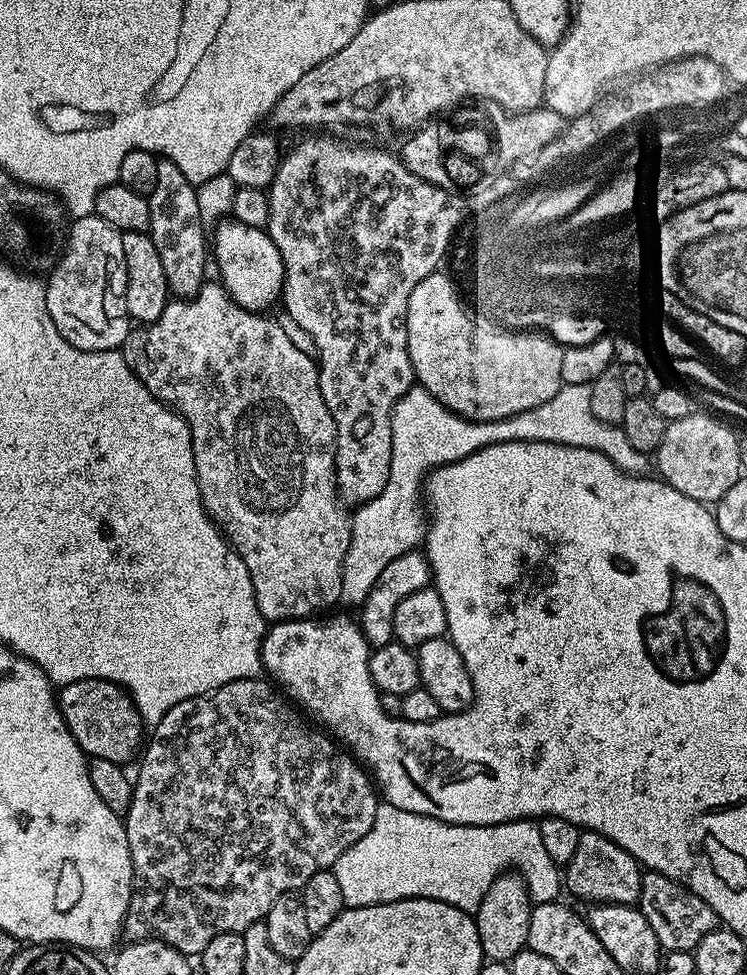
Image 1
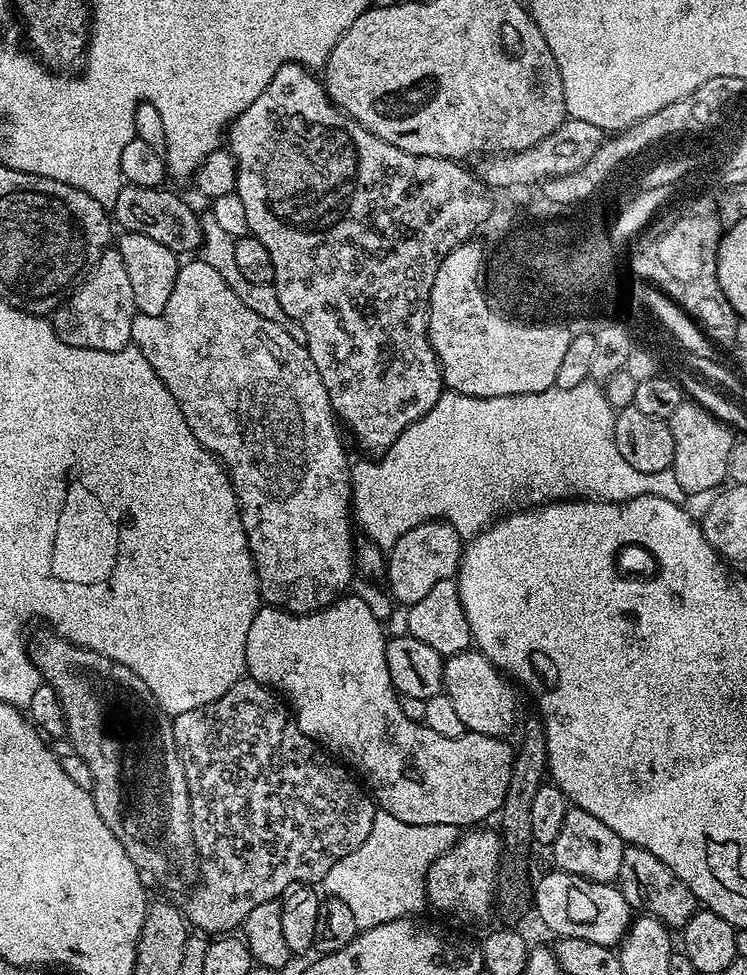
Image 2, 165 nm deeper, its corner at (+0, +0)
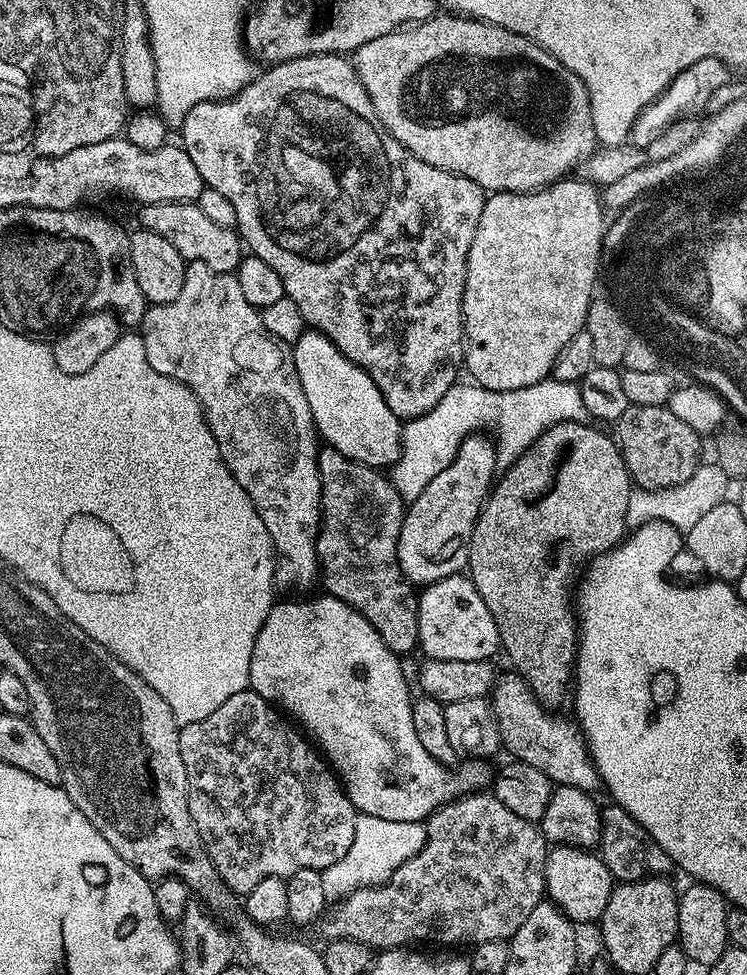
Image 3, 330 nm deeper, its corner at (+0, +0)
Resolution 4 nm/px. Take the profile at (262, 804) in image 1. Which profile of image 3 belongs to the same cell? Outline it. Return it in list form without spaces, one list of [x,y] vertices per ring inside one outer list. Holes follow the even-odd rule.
[[[245,690],[234,694],[234,698],[226,698],[226,702],[222,702],[222,706],[218,706],[218,710],[210,714],[210,718],[202,718],[202,722],[186,724],[180,729],[180,749],[182,750],[182,762],[186,766],[190,814],[196,819],[197,828],[201,829],[206,837],[206,847],[214,862],[216,872],[224,879],[224,885],[233,894],[247,894],[250,890],[254,890],[254,886],[258,886],[258,882],[262,882],[262,878],[267,876],[287,878],[303,868],[323,870],[334,866],[334,862],[338,862],[338,858],[342,858],[342,854],[350,850],[350,842],[354,842],[354,826],[358,813],[348,795],[345,794],[344,785],[340,783],[335,771],[322,759],[321,753],[287,722],[289,723],[273,705],[269,704],[266,698],[262,698],[254,691]]]

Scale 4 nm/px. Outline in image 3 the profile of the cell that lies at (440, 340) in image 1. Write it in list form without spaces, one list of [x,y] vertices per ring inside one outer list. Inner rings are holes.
[[[579,178],[557,180],[539,188],[536,192],[494,192],[485,199],[482,206],[482,218],[478,218],[478,230],[474,230],[474,242],[470,242],[470,254],[466,262],[466,286],[464,287],[464,363],[471,379],[480,387],[495,392],[522,390],[538,382],[549,379],[552,367],[562,354],[562,346],[574,338],[574,334],[585,331],[587,307],[589,305],[588,286],[592,284],[592,268],[596,268],[596,244],[600,244],[600,219],[606,214],[601,203],[601,193],[597,185]]]

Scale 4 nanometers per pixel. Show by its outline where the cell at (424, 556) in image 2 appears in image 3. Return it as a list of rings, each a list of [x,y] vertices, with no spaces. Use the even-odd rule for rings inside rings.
[[[488,434],[466,436],[458,446],[454,462],[450,462],[450,466],[437,474],[426,490],[405,507],[402,530],[398,534],[398,562],[402,574],[412,585],[427,586],[467,569],[472,525],[488,499],[496,471],[493,437]]]

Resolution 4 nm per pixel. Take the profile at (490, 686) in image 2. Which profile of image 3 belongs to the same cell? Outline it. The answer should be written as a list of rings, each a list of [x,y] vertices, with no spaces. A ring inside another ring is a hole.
[[[508,670],[505,676],[503,673],[493,684],[490,703],[494,718],[498,722],[503,751],[505,753],[508,751],[512,760],[520,760],[523,764],[529,764],[530,766],[535,766],[537,770],[542,770],[542,774],[550,777],[553,785],[556,786],[574,786],[575,788],[581,788],[584,792],[591,793],[595,793],[601,787],[596,763],[593,762],[592,755],[588,752],[588,742],[585,740],[579,724],[572,718],[563,720],[562,717],[556,716],[560,714],[540,704],[527,682],[516,675],[515,671]]]

